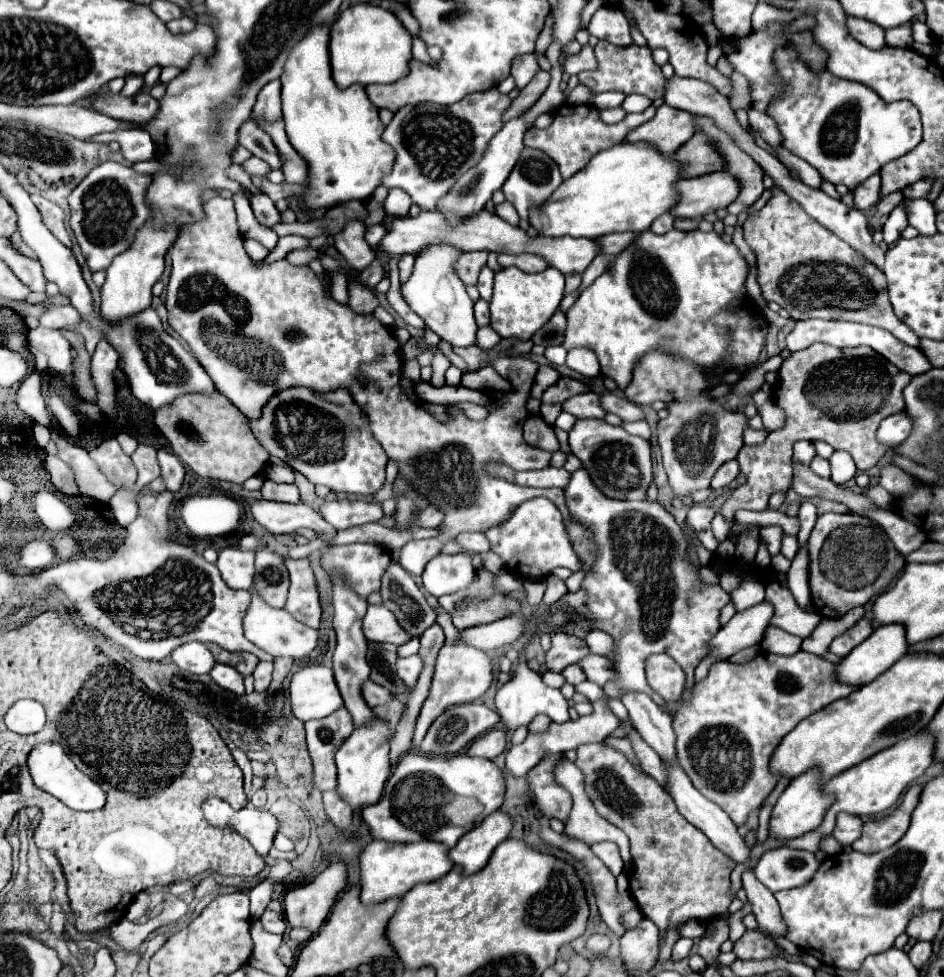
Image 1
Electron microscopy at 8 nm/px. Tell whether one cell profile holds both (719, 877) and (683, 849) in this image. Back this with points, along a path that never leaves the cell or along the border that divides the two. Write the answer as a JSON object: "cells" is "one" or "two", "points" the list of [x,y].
{"cells":"one","points":[[704,865]]}

